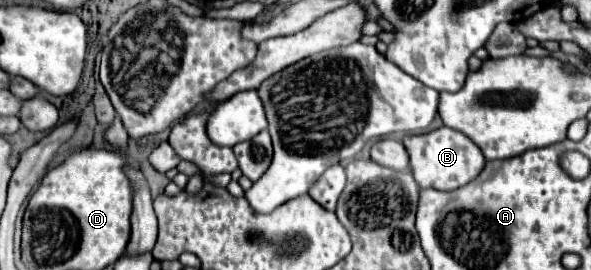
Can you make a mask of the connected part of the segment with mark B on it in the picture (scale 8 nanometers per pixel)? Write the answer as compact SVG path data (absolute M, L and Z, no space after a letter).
M441 127L437 131L423 133L423 135L409 135L403 139L403 145L409 153L411 169L419 187L431 187L439 191L459 189L469 181L473 181L487 163L481 149L471 139L467 139L463 133L449 127Z

